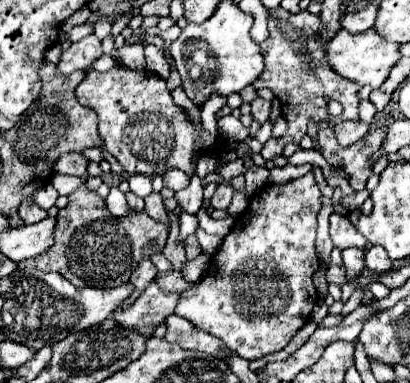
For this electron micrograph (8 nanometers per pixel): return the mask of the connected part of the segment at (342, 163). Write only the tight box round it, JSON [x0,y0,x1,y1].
[318,126,388,192]

